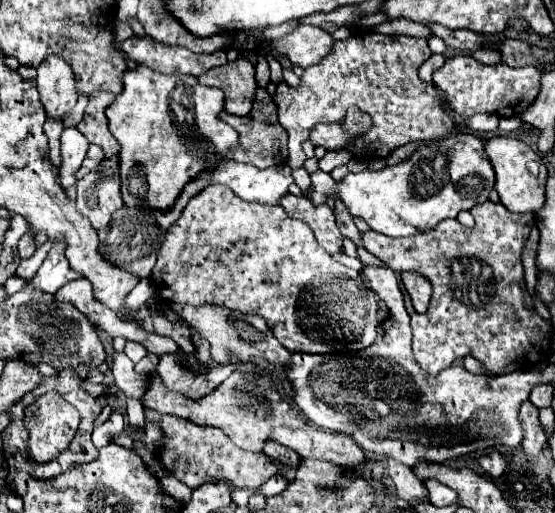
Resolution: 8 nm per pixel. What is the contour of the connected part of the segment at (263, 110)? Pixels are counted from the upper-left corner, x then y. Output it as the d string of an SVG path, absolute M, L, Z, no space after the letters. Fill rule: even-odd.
M257 88L257 96L253 102L253 110L243 116L229 116L227 112L221 112L221 120L227 122L229 126L233 126L239 132L239 150L233 152L233 160L237 162L251 162L257 168L269 168L269 166L276 166L285 162L288 157L288 134L284 128L279 126L277 120L277 108L269 106L269 94L265 88Z

